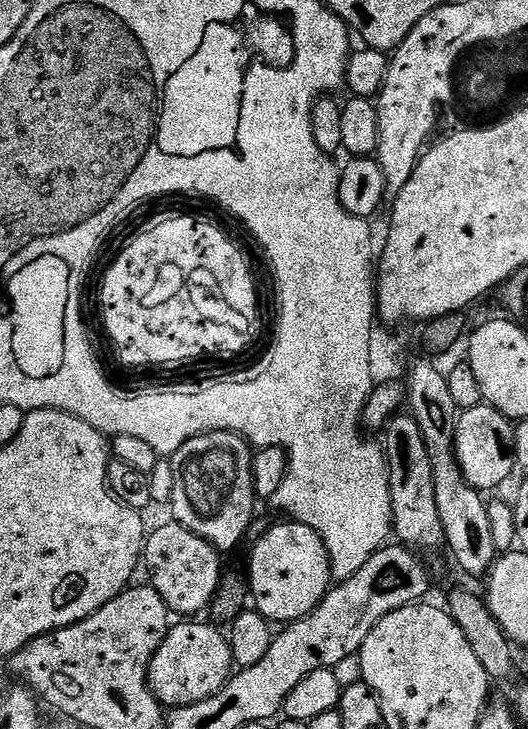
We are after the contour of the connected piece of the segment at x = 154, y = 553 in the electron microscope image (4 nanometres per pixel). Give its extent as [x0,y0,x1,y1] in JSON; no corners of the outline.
[142,523,222,618]

